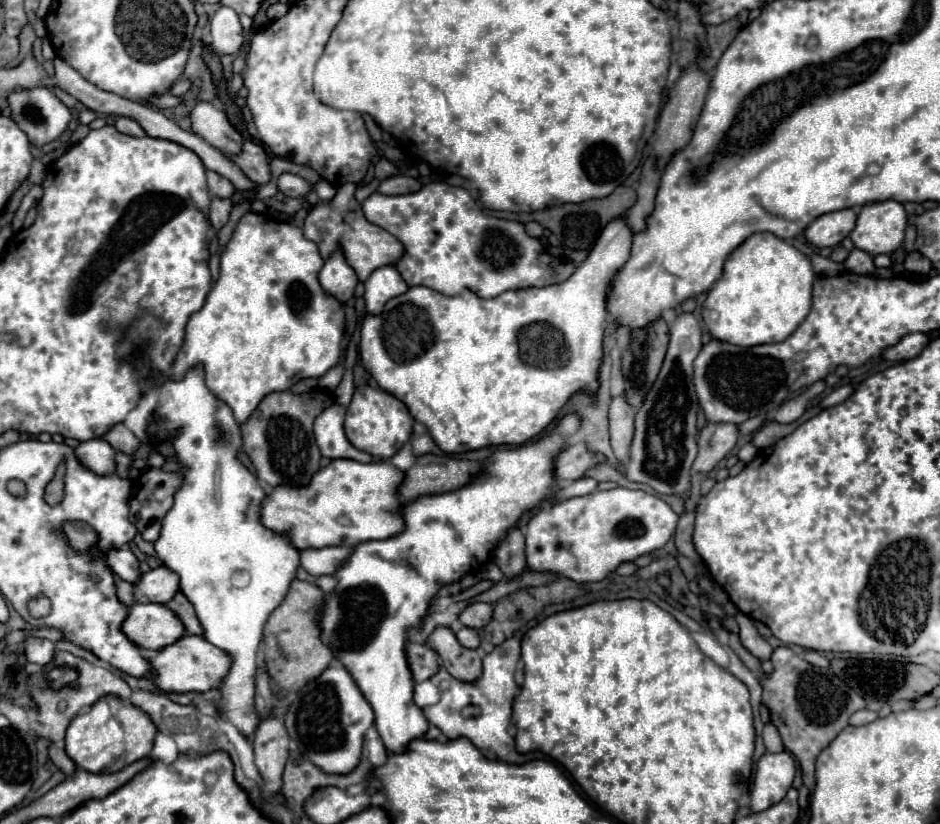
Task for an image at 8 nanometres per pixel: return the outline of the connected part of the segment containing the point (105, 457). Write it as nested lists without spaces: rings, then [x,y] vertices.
[[[105,439],[83,441],[77,447],[79,461],[97,475],[115,473],[115,449]]]

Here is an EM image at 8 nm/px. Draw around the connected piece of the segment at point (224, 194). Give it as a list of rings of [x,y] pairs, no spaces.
[[[207,171],[207,183],[209,183],[209,193],[211,197],[219,197],[219,199],[229,199],[235,191],[235,187],[221,175]]]

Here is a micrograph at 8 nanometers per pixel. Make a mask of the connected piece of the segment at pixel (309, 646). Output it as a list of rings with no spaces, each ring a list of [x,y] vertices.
[[[293,581],[285,601],[271,613],[265,625],[265,663],[269,675],[275,679],[275,687],[279,697],[301,689],[311,679],[319,677],[335,659],[333,651],[321,641],[321,607],[325,601],[325,593],[307,581]]]

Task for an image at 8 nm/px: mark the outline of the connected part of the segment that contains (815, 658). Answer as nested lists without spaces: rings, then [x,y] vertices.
[[[805,650],[804,657],[809,663],[811,663],[811,665],[815,665],[815,667],[821,667],[821,669],[827,668],[829,665],[828,656],[817,651]]]

